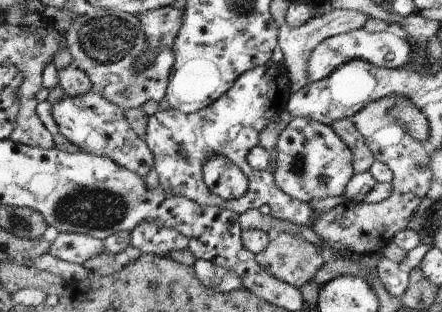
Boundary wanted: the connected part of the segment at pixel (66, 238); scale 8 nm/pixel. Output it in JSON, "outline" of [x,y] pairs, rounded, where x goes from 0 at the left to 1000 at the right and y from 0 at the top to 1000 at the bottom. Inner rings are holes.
{"outline":[[[133,744],[109,804],[122,830],[167,849],[188,849],[199,830],[238,808],[238,776],[229,766],[179,747]]]}

